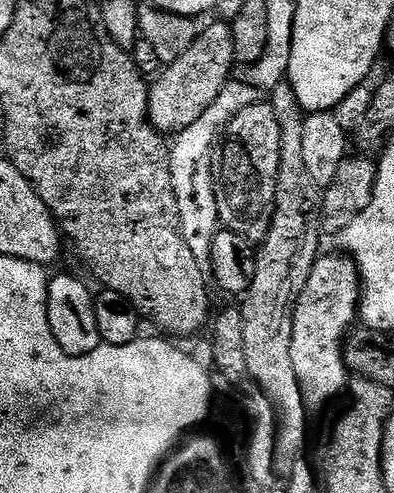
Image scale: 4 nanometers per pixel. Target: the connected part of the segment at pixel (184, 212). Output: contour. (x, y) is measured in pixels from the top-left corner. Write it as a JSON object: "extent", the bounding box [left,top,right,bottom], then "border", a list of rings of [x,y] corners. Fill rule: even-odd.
{"extent":[171,79,262,262],"border":[[[231,79],[224,85],[224,90],[220,91],[212,107],[190,127],[177,134],[171,144],[172,187],[178,204],[178,218],[182,224],[182,238],[184,243],[188,243],[188,251],[192,251],[192,255],[196,255],[196,259],[200,262],[209,262],[212,239],[220,228],[214,190],[213,159],[219,137],[227,122],[231,121],[239,111],[259,104],[261,99],[262,94],[258,89],[248,86],[243,81]]]}

